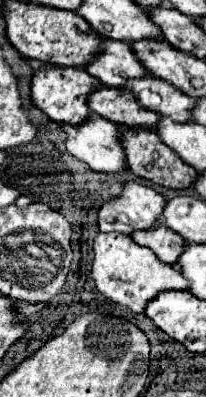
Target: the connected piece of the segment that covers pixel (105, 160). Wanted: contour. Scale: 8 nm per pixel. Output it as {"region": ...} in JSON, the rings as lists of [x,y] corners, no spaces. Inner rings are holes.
{"region":[[[91,116],[87,120],[83,120],[81,124],[75,126],[75,136],[69,136],[65,140],[67,152],[75,158],[79,158],[81,162],[85,162],[89,168],[97,170],[97,172],[119,172],[123,168],[127,168],[125,158],[123,158],[123,148],[117,140],[117,126],[111,120],[105,120],[101,116]]]}

